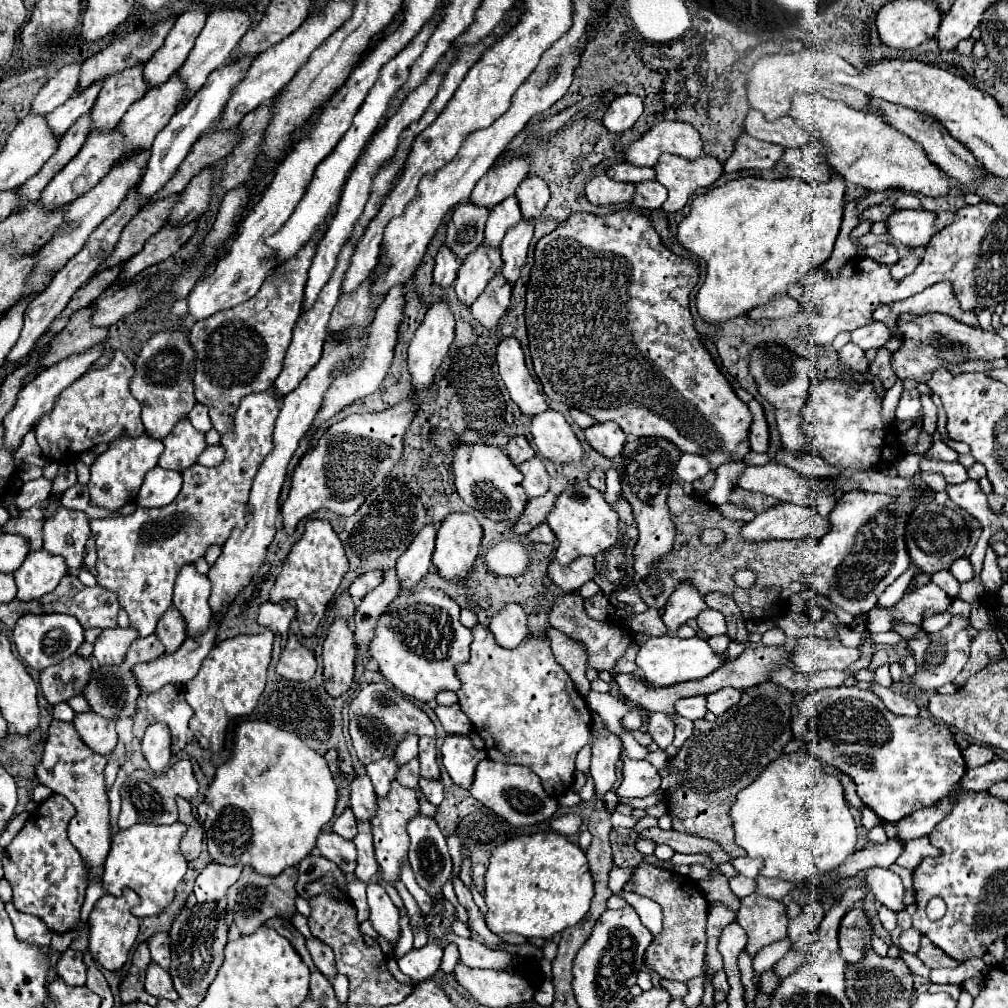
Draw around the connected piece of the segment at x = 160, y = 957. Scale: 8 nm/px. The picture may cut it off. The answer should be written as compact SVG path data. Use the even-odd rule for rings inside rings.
M155 933L149 939L149 951L151 957L157 965L161 965L165 971L169 971L171 965L171 955L169 955L169 945L171 945L171 937L167 933Z

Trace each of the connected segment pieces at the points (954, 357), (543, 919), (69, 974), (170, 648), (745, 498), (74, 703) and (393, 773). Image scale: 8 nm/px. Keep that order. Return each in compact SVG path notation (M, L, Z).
M925 313L921 317L911 317L899 321L899 329L903 331L903 345L891 357L891 369L899 379L913 381L929 381L937 367L945 367L945 363L963 363L973 359L993 361L1005 355L1005 341L993 331L983 331L979 327L969 327L949 315L941 313Z
M559 833L521 835L499 845L485 873L487 927L501 933L517 933L525 939L549 939L573 927L589 911L593 879L585 853Z
M67 949L57 963L59 977L65 979L67 985L85 985L85 963L83 953Z
M169 607L159 619L155 635L165 645L165 653L173 653L183 645L183 619L179 619L179 611L175 611L175 607Z
M737 487L729 499L729 503L741 503L741 505L747 505L751 507L753 511L761 513L765 509L771 509L775 505L779 505L781 501L771 497L771 495L763 495L763 493L753 493L753 491L743 491L741 487Z
M75 695L75 697L71 697L67 703L71 705L71 709L73 709L75 713L87 713L87 711L91 711L91 705L87 703L87 699L85 699L83 695Z
M393 757L391 759L381 759L381 761L375 761L375 763L367 765L367 775L373 781L375 793L379 797L387 797L387 793L391 791L391 783L397 777L397 767L395 767Z

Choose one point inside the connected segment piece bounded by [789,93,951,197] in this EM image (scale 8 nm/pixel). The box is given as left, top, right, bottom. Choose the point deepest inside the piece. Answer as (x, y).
(866, 152)

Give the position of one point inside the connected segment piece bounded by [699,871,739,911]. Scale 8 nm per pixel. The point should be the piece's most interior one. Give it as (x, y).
(715, 888)

